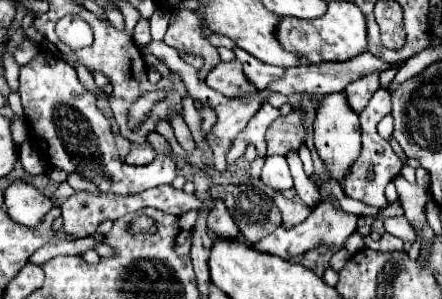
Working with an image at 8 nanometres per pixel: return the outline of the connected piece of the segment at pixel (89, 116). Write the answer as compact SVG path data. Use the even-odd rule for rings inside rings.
M39 51L37 57L33 57L27 65L21 67L21 75L19 75L19 95L23 101L23 109L25 109L25 117L29 123L29 129L35 137L33 139L43 153L47 153L51 165L61 167L65 173L81 173L85 177L89 177L91 181L95 181L99 185L101 191L111 191L111 193L139 193L145 191L149 187L157 187L163 183L171 183L177 177L177 165L173 161L173 157L169 153L159 153L155 157L155 161L147 167L127 167L125 163L117 161L117 153L115 153L115 141L113 141L113 133L111 133L111 125L109 121L101 115L99 107L97 107L97 97L93 93L89 93L81 81L77 79L77 73L71 65L63 63L63 59Z

